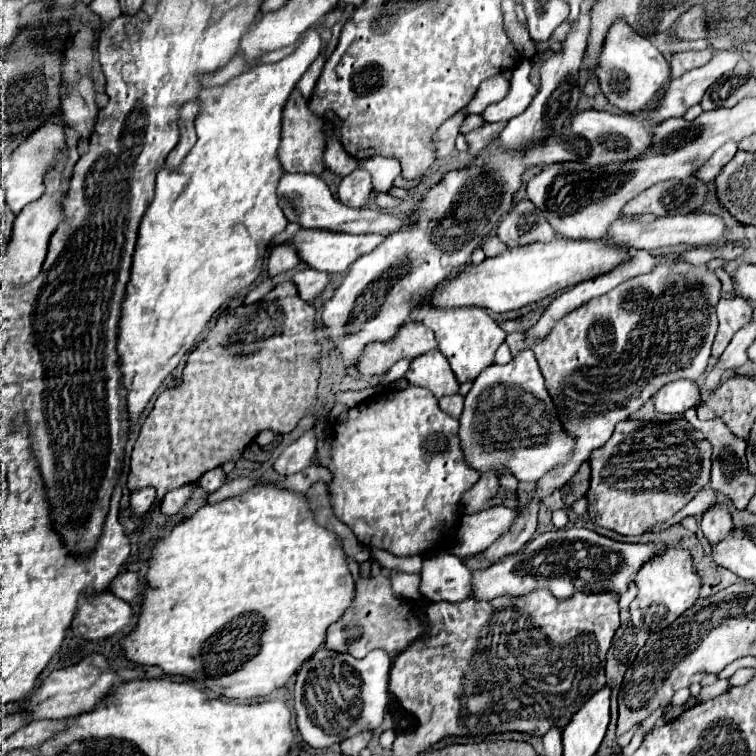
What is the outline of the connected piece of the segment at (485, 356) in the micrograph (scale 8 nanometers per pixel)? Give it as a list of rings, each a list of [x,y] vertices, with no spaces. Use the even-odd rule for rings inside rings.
[[[433,308],[423,318],[423,324],[435,332],[437,348],[441,350],[441,354],[447,356],[459,384],[473,382],[485,368],[489,368],[493,364],[497,348],[505,342],[507,336],[483,308],[455,308],[455,310]]]

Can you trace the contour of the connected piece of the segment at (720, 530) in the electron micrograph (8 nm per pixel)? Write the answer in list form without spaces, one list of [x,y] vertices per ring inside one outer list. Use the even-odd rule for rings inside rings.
[[[727,502],[719,504],[717,508],[709,508],[709,512],[705,512],[705,516],[701,518],[701,530],[711,544],[717,542],[721,536],[725,536],[731,528],[733,528],[733,520]]]

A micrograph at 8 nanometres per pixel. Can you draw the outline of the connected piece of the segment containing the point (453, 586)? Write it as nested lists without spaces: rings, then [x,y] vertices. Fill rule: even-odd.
[[[435,552],[423,560],[419,592],[431,602],[461,602],[471,598],[471,572],[447,552]]]

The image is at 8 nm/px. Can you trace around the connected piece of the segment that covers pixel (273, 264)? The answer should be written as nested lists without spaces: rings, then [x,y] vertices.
[[[285,246],[273,248],[271,256],[269,256],[269,262],[267,262],[269,276],[279,276],[279,274],[295,268],[299,264],[297,258],[299,258],[297,252],[293,252],[291,248],[285,248]]]

